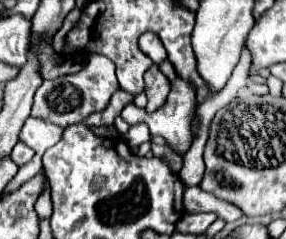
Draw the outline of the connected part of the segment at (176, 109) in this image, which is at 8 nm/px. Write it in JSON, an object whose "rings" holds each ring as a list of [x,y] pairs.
{"rings":[[[177,78],[177,80],[171,84],[171,92],[169,92],[165,104],[163,104],[159,110],[147,112],[145,108],[139,108],[139,106],[135,106],[135,104],[131,102],[131,104],[127,104],[127,106],[121,110],[121,116],[123,116],[123,120],[125,120],[129,126],[135,126],[135,124],[141,124],[141,122],[147,124],[151,136],[163,136],[163,138],[167,140],[167,144],[169,144],[173,150],[185,154],[187,148],[189,148],[189,144],[191,144],[189,126],[191,126],[193,110],[195,110],[195,90],[193,90],[193,86],[191,86],[189,82]]]}

